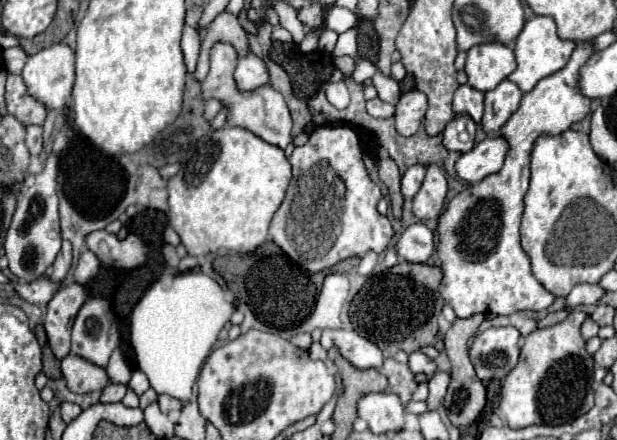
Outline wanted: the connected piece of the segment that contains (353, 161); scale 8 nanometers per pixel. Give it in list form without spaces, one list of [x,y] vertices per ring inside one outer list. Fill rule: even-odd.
[[[322,126],[316,128],[304,146],[296,146],[290,164],[294,170],[294,178],[288,186],[286,198],[278,212],[272,218],[270,234],[274,242],[302,268],[308,272],[320,272],[332,268],[340,260],[350,256],[364,256],[368,250],[382,252],[392,238],[392,224],[386,216],[376,210],[378,200],[382,198],[380,188],[372,182],[364,160],[362,146],[358,134],[350,126]]]

